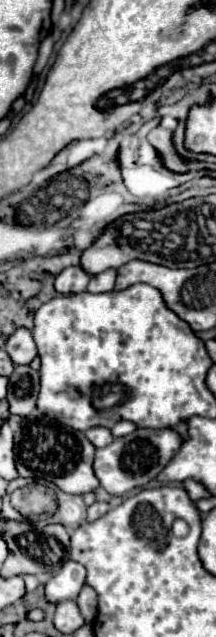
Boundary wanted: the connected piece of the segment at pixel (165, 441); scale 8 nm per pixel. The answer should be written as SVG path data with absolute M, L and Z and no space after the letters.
M138 428L128 436L114 438L112 444L98 448L94 458L94 474L100 480L100 486L110 496L124 496L134 488L144 488L148 482L156 480L156 476L168 466L168 462L182 448L184 438L176 430L148 430Z

